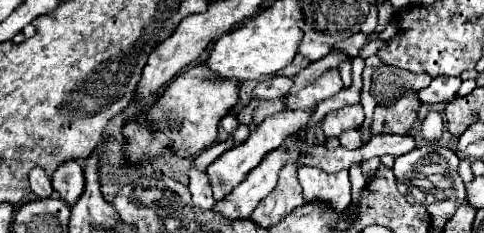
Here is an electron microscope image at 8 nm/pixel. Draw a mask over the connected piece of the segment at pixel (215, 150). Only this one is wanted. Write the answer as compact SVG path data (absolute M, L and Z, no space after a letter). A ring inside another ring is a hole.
M230 136L226 142L218 142L218 144L212 144L210 148L206 148L202 154L198 154L194 160L192 160L192 166L194 168L198 168L198 170L204 170L204 168L208 168L220 154L224 154L226 150L230 150L232 146L234 146L236 142L234 142L234 138Z

